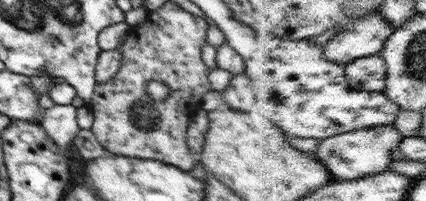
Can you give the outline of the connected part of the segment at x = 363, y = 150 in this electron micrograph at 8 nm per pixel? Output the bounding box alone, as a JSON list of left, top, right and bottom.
[309,124,404,181]

